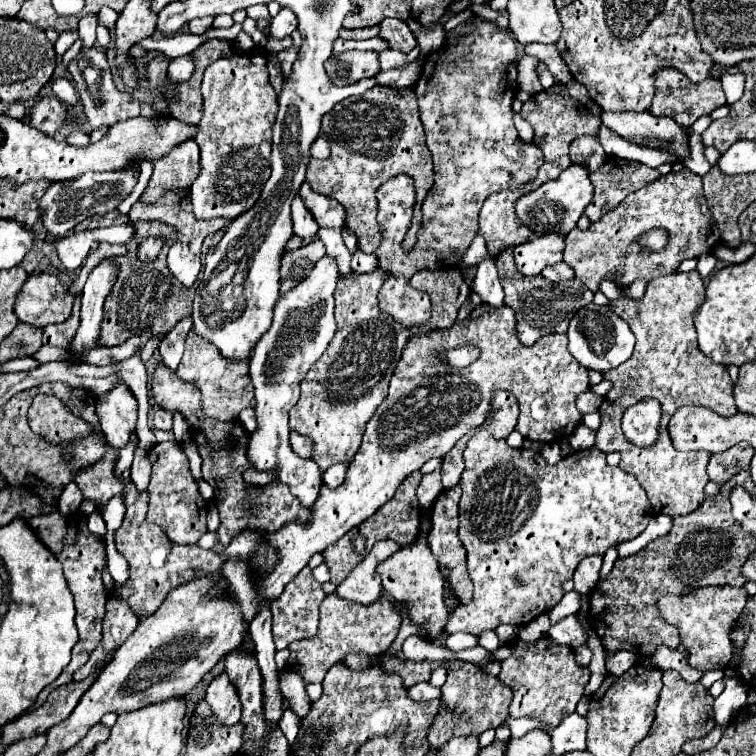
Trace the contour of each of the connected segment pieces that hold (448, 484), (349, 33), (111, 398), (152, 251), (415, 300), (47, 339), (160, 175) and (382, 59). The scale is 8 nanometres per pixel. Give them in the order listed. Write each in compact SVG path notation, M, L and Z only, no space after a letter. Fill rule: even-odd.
M467 437L461 439L457 443L457 447L443 457L445 463L441 467L441 477L443 477L443 487L445 489L455 487L459 483L459 479L461 479L461 473L463 473L463 457L461 457L461 453L465 449L465 443L467 443Z
M379 25L363 27L363 29L341 29L339 31L341 39L371 39L377 35L379 35Z
M117 381L111 391L97 397L95 411L107 443L123 447L133 431L131 427L137 423L137 401L131 389L123 385L123 381Z
M147 237L147 239L143 239L139 243L139 247L137 247L137 259L139 261L155 261L159 251L163 249L165 241L167 239L163 239L163 237Z
M473 17L471 23L459 25L449 33L449 41L445 41L433 55L427 55L423 63L423 73L415 83L415 95L419 101L421 123L425 127L427 147L433 153L435 161L435 183L427 193L421 213L423 223L417 233L417 243L411 251L403 251L403 243L399 247L391 247L391 243L383 243L377 249L379 269L389 271L391 277L383 283L379 291L379 309L399 321L403 327L413 329L429 321L431 317L431 299L421 291L409 285L409 277L419 269L445 269L451 259L459 257L473 241L477 233L479 207L483 201L501 189L515 189L535 179L535 171L543 165L543 151L535 147L535 143L525 143L511 119L511 103L519 91L517 85L517 49L515 41L509 33L499 33L493 23L481 21ZM457 35L465 35L463 41L455 41Z
M81 295L75 297L73 311L71 311L71 319L67 319L67 321L63 321L63 323L53 323L53 325L47 325L47 327L45 327L43 344L62 349L67 348L69 341L71 341L73 335L75 335L77 325L79 325L79 299L81 299Z
M193 139L173 147L169 155L155 161L147 189L139 197L141 203L155 203L167 191L185 191L199 177L199 147Z
M419 47L411 49L407 55L403 55L401 51L383 51L379 53L379 63L381 63L381 71L389 71L389 69L403 69L405 65L409 65L411 61L415 61L419 57Z

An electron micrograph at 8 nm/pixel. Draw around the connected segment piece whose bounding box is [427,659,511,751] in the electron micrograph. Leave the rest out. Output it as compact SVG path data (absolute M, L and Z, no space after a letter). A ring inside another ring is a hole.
M447 661L447 671L453 677L447 677L443 689L443 703L433 723L427 729L427 743L431 749L443 747L451 737L457 735L481 735L491 727L499 727L507 719L507 707L511 703L511 689L503 685L497 677L483 673L479 667L467 661Z

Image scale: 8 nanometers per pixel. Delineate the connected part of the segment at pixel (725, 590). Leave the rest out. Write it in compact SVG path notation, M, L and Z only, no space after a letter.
M699 587L685 595L661 595L657 609L663 619L679 629L679 651L685 655L687 663L705 673L711 669L725 669L731 661L731 641L729 631L733 629L735 619L739 617L741 609L745 607L747 593L745 589L737 587Z

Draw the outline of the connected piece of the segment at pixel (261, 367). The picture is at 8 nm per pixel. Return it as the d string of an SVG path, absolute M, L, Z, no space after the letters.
M325 255L323 259L319 259L319 263L315 263L311 275L305 281L283 293L275 305L273 325L267 335L263 335L257 343L249 363L249 377L255 387L257 427L249 433L247 459L257 471L273 471L277 481L285 483L291 493L301 501L301 505L315 503L323 481L317 463L293 453L289 443L287 413L299 401L299 383L315 365L315 361L323 355L331 337L335 335L333 293L337 287L337 277L337 261Z

